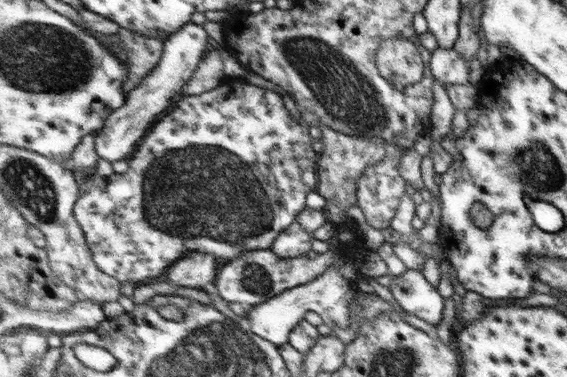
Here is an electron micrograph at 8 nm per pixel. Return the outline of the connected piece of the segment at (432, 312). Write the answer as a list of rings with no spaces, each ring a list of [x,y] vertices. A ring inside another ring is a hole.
[[[406,269],[406,273],[396,275],[392,280],[391,294],[403,310],[432,325],[439,325],[446,303],[421,270]]]

